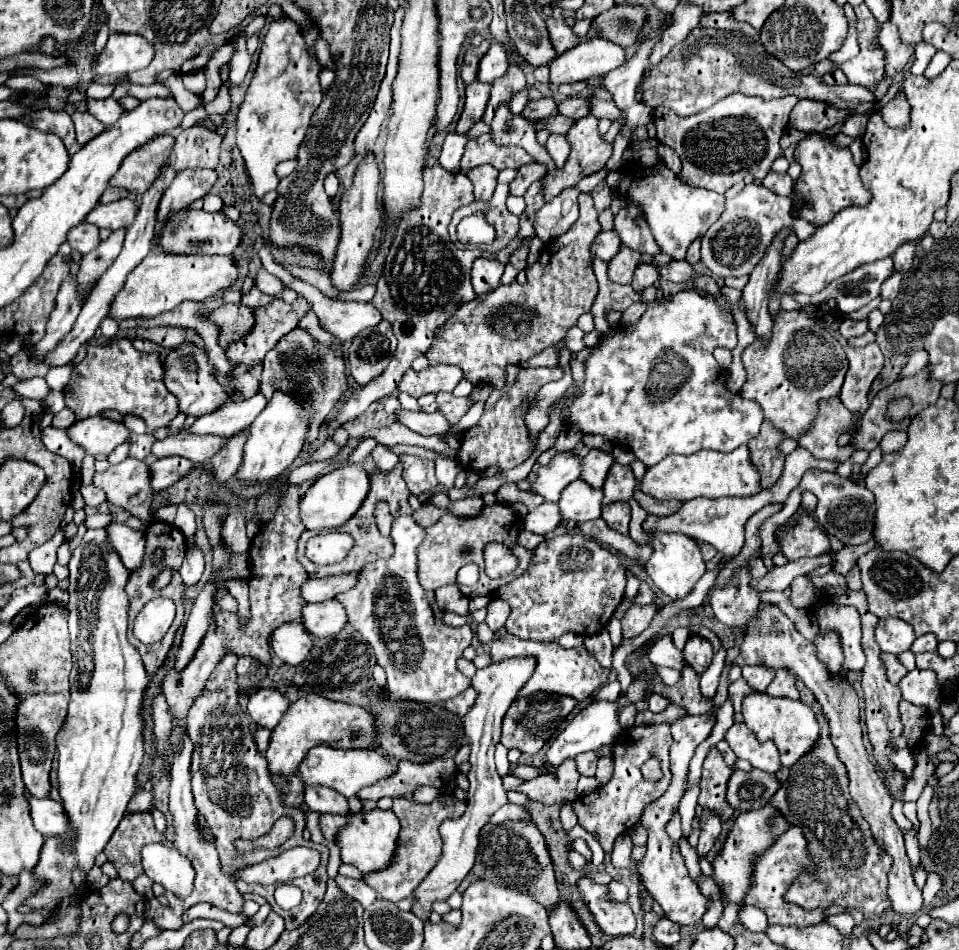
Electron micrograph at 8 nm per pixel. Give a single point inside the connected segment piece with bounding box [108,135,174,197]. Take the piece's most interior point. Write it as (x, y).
(136, 173)

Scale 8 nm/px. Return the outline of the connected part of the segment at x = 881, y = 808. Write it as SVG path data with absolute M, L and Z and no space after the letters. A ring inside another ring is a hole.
M764 603L764 605L758 607L758 613L748 621L748 627L744 629L744 637L742 637L742 641L740 641L740 655L738 655L738 659L734 661L734 665L762 665L762 663L766 665L766 663L770 663L770 667L774 667L774 669L780 669L780 667L782 667L782 669L790 669L790 671L796 673L796 675L804 681L804 685L814 693L816 701L822 705L822 711L824 711L824 715L826 715L826 719L828 719L830 737L832 737L832 743L834 743L834 747L836 747L836 751L838 751L838 759L840 759L840 761L846 765L846 769L848 769L848 777L850 777L850 795L852 795L852 799L856 801L856 805L860 807L864 819L870 823L872 835L876 837L878 845L880 845L884 851L888 851L888 855L892 855L892 859L894 859L892 869L890 869L890 873L888 873L888 897L890 897L890 901L892 901L892 909L894 909L896 913L902 913L902 915L908 915L908 917L910 917L910 915L918 913L920 907L922 907L922 889L918 889L918 887L914 885L914 879L912 879L912 873L910 873L910 861L908 861L906 849L904 849L904 837L902 837L902 833L898 831L896 823L894 823L892 817L890 817L892 797L890 797L888 791L884 789L884 785L882 785L880 777L876 775L874 765L870 763L870 759L868 759L868 755L866 755L866 749L864 749L864 745L862 745L862 731L864 731L864 729L862 729L862 721L860 721L862 701L860 701L860 697L856 695L854 687L852 687L844 677L832 675L832 673L824 667L824 663L822 663L820 659L816 659L816 657L818 657L818 655L816 655L816 647L814 647L810 641L806 641L806 639L796 631L794 623L792 623L776 605Z

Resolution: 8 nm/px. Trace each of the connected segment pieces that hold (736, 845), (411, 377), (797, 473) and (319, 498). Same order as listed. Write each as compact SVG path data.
M770 805L738 815L734 829L728 833L726 843L712 865L714 867L714 881L720 885L720 893L724 895L722 901L742 903L744 891L748 891L748 883L752 877L752 859L760 851L764 851L776 839L776 835L784 833L784 829L788 829L788 827L790 827L790 823L780 815L780 811L776 811Z
M434 365L426 367L424 371L408 369L398 383L398 391L406 391L412 397L422 397L426 393L438 391L452 391L462 379L462 371L454 365Z
M800 447L796 451L792 451L786 457L786 465L784 465L784 473L780 477L780 483L776 483L772 489L760 491L756 495L748 495L748 497L720 497L720 499L692 499L688 503L684 503L684 507L670 517L648 517L644 521L644 529L648 533L654 531L678 531L684 533L692 539L702 539L710 545L714 545L718 551L722 551L724 555L736 555L742 545L744 545L744 525L746 521L760 511L764 505L768 503L784 503L788 493L800 483L804 471L808 467L816 467L820 471L836 471L836 467L840 465L840 461L820 461L820 459L812 459L812 455L808 455L808 451L800 451Z
M348 463L340 469L334 469L326 475L322 475L300 499L300 521L306 529L324 531L324 529L336 529L344 525L360 507L364 501L364 495L368 493L368 471L358 467L356 463Z

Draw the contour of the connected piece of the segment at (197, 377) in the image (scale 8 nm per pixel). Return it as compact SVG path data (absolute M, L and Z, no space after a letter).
M182 343L164 357L164 385L178 399L182 413L200 417L206 415L206 411L214 411L220 405L220 401L224 403L228 395L222 389L222 385L216 381L212 371L214 367L208 363L206 353L194 343Z

